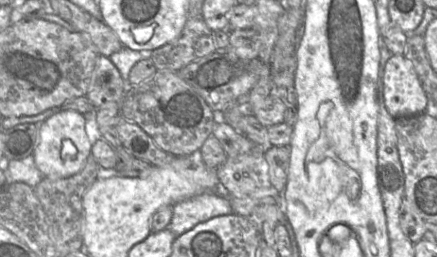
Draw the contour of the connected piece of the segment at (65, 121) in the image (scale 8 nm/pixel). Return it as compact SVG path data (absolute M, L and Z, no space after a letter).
M74 110L60 111L39 126L34 161L43 177L65 178L80 172L91 154L91 141L86 133L86 118Z

